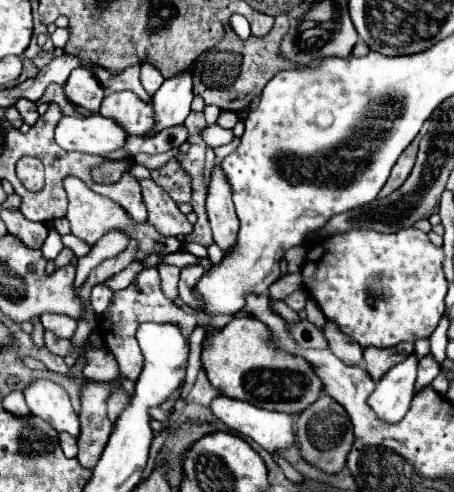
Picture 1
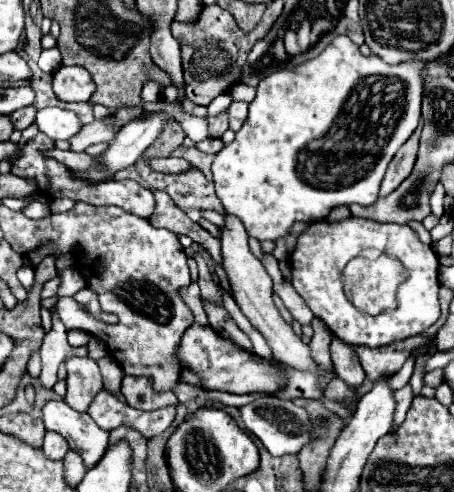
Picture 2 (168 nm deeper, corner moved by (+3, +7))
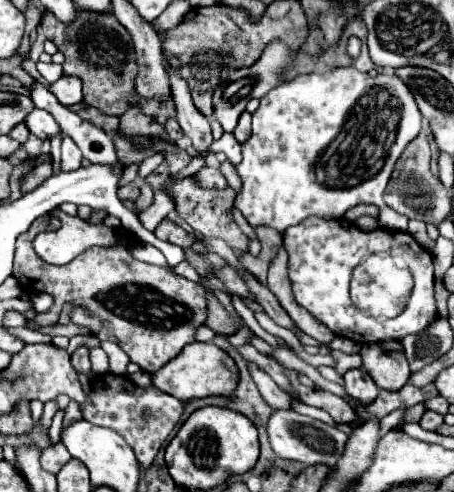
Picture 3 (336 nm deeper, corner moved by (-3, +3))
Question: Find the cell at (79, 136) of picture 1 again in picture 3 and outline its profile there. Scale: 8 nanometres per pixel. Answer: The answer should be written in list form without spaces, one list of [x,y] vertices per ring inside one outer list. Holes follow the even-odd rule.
[[[34,108],[34,110],[26,116],[24,124],[28,126],[28,130],[30,130],[32,134],[36,134],[36,136],[42,138],[42,140],[50,140],[52,136],[60,134],[60,128],[58,128],[58,124],[54,122],[54,118],[52,118],[48,112],[42,112],[42,110],[38,110],[38,108]]]

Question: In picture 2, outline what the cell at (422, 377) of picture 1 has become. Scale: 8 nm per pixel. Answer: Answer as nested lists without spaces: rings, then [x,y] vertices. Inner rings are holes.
[[[406,384],[406,386],[400,388],[394,396],[396,396],[396,416],[394,416],[394,426],[392,426],[392,428],[396,428],[398,424],[402,424],[404,416],[406,416],[406,410],[408,410],[412,398],[414,398],[414,392],[412,392],[410,384]]]

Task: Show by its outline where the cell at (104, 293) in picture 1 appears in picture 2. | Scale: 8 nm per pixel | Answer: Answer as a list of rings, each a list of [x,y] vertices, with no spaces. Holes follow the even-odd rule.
[[[82,288],[78,294],[76,294],[76,298],[74,298],[76,302],[80,302],[94,318],[100,318],[100,320],[104,320],[104,322],[110,322],[110,320],[116,320],[116,316],[112,316],[112,314],[104,314],[102,310],[100,310],[100,304],[98,304],[98,294],[94,292],[94,290],[90,290],[90,288]]]

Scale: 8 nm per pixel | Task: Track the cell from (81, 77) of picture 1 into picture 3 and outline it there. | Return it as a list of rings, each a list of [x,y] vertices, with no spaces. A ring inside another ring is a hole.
[[[60,76],[56,82],[48,84],[48,88],[64,106],[74,106],[82,102],[82,82],[76,76]]]

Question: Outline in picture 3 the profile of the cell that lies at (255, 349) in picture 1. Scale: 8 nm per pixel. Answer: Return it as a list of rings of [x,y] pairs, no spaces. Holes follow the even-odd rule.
[[[192,342],[174,360],[170,360],[158,372],[154,372],[154,376],[150,376],[150,378],[158,390],[162,390],[182,402],[188,402],[192,398],[204,398],[204,396],[216,396],[216,394],[230,396],[238,384],[238,368],[236,368],[234,360],[224,350],[214,346],[212,342],[208,342],[208,344]]]

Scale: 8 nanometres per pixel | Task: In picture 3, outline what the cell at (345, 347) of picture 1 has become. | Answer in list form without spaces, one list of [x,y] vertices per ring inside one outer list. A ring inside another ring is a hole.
[[[348,370],[344,374],[344,382],[346,382],[348,396],[360,400],[362,406],[370,406],[378,396],[378,386],[362,370]]]

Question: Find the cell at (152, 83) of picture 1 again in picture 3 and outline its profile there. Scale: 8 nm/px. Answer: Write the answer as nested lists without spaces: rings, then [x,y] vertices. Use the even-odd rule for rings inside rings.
[[[155,152],[152,157],[144,160],[138,169],[138,176],[141,178],[147,177],[150,173],[155,171],[164,161],[164,156],[160,152]]]

